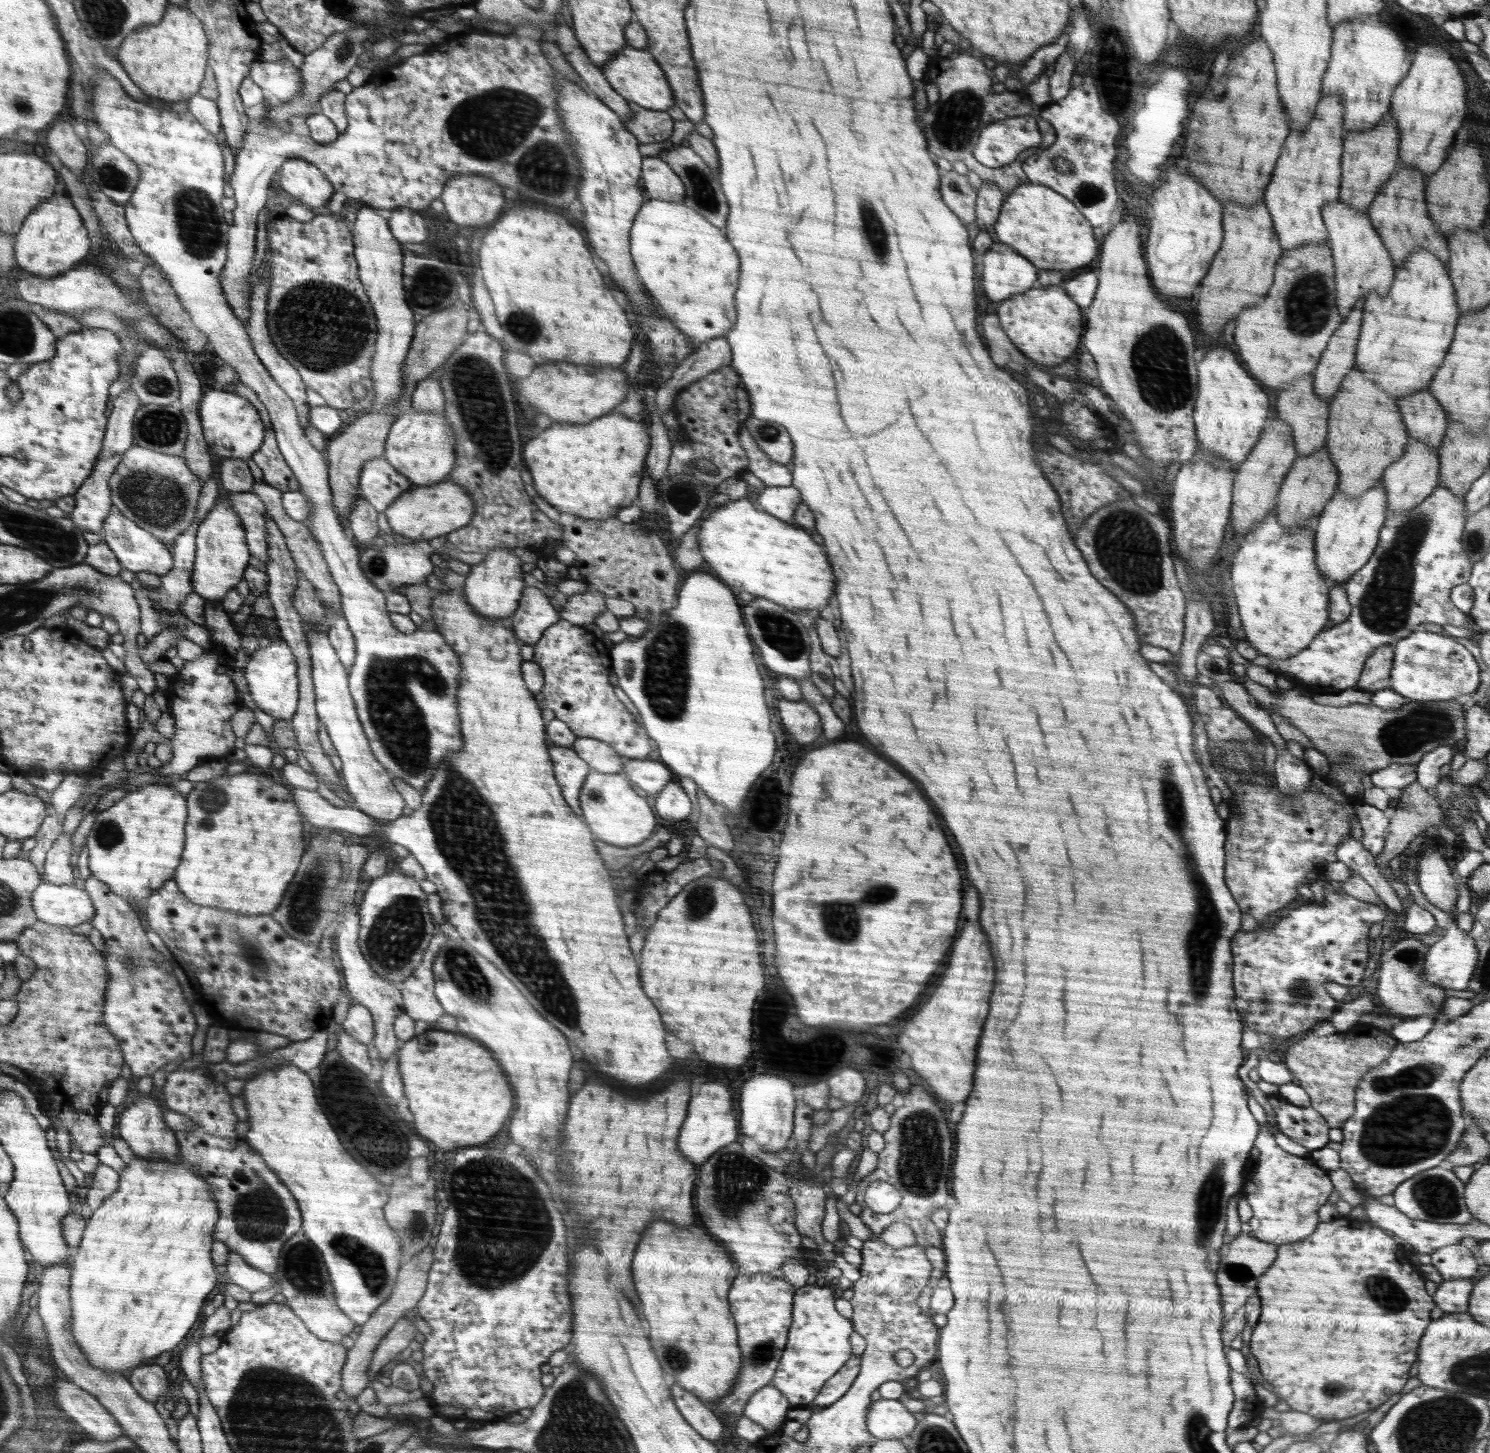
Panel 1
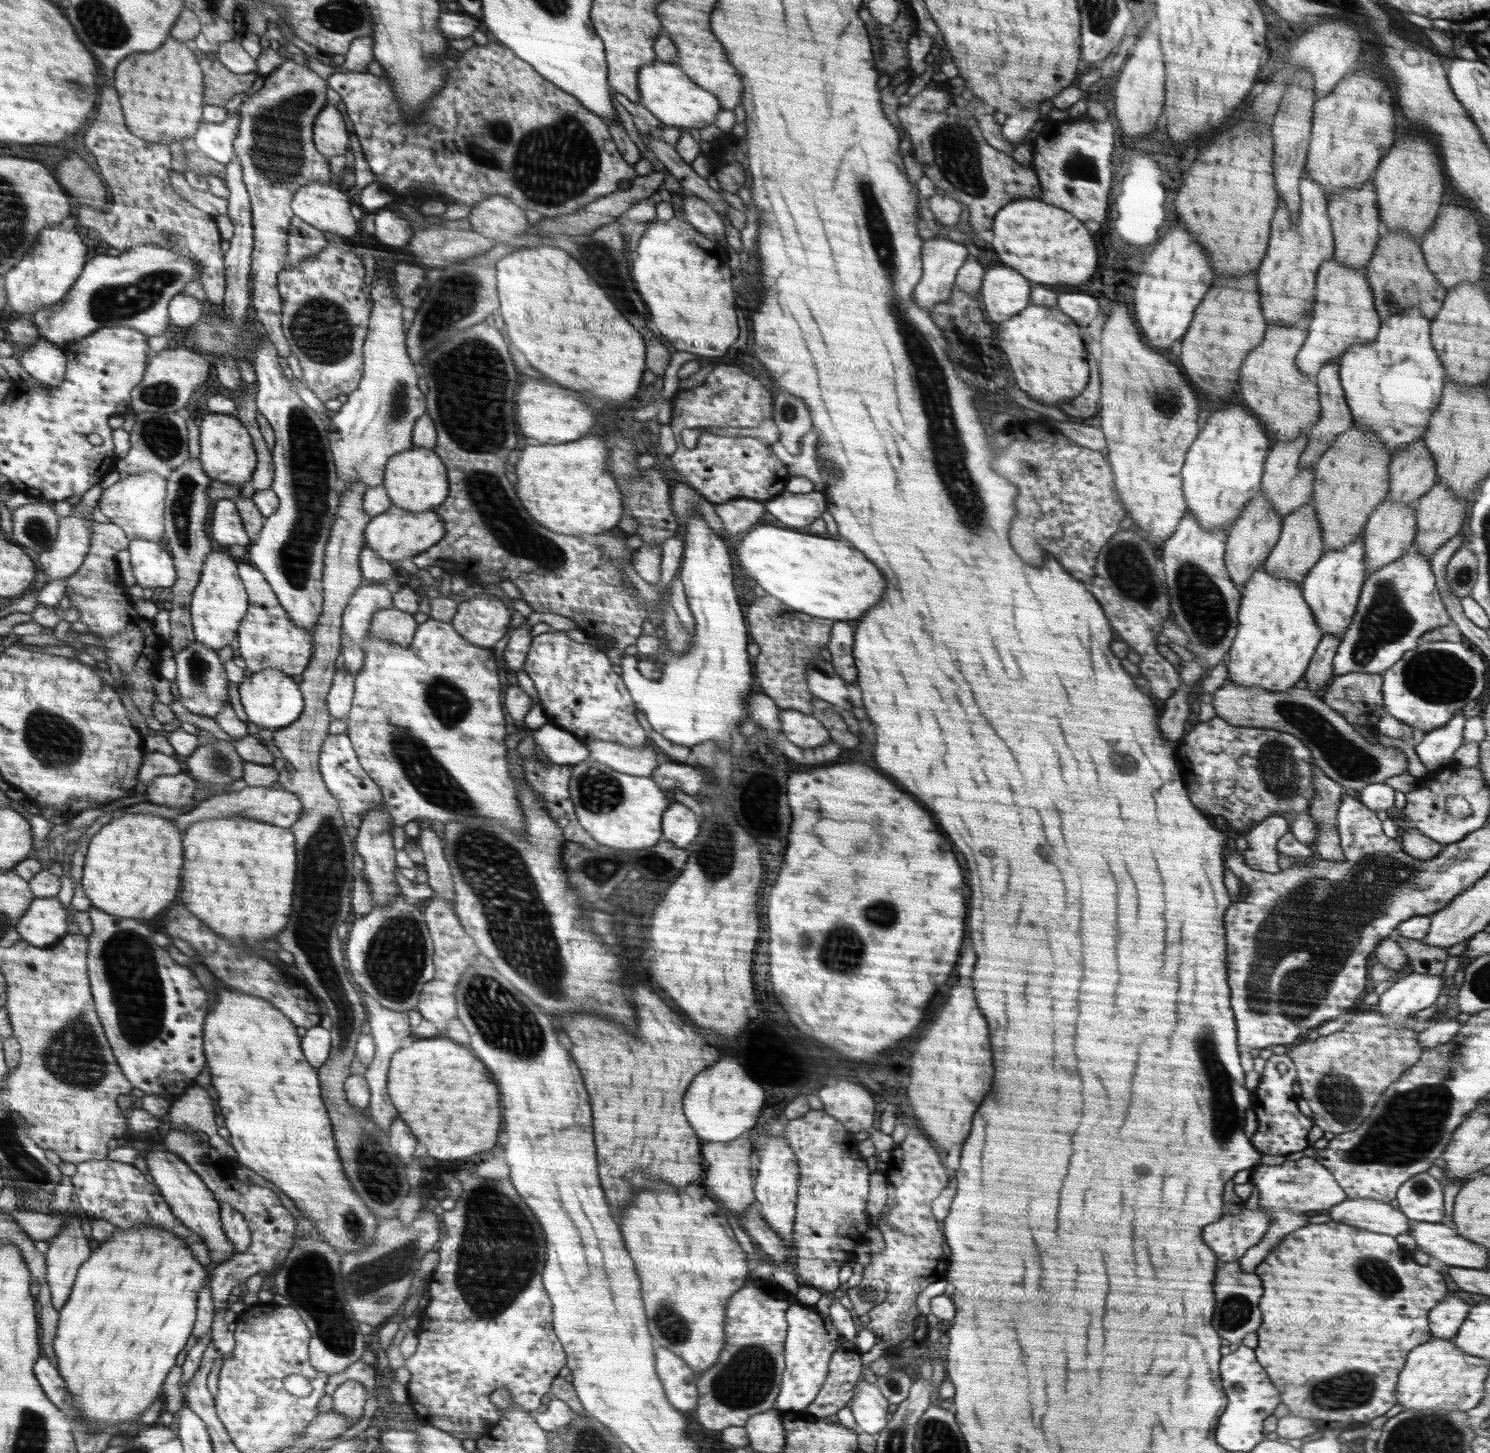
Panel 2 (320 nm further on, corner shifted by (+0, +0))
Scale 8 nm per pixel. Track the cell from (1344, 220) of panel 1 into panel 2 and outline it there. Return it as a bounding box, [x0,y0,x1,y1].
[1295,258,1382,379]

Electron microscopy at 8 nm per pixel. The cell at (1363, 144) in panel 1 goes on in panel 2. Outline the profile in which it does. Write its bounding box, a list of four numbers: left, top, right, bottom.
[1327,179,1383,270]

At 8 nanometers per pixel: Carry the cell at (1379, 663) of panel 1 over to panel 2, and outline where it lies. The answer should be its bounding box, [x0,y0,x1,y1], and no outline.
[1321,672,1386,732]

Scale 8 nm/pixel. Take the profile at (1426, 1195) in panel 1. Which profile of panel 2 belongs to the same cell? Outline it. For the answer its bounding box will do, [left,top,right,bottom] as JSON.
[1395,1171,1444,1223]

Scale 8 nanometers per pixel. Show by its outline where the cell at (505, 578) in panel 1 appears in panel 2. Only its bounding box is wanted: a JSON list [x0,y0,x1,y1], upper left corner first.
[451,593,510,649]

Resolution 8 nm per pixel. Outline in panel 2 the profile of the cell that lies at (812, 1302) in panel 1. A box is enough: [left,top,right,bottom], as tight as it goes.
[775,1304,844,1412]

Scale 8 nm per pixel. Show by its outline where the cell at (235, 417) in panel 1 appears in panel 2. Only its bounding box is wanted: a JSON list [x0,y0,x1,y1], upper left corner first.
[198,412,258,486]

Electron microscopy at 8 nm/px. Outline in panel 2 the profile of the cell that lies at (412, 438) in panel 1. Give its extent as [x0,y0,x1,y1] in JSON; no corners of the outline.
[383,447,450,512]

